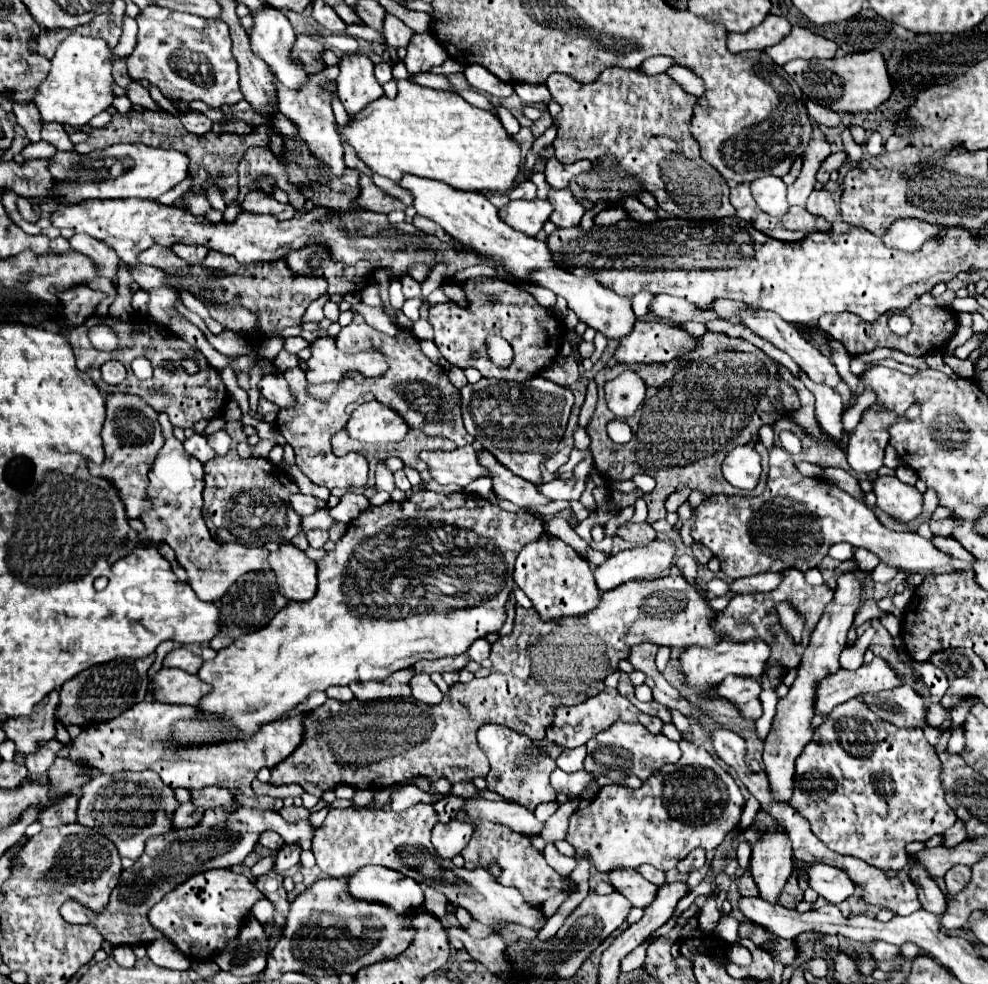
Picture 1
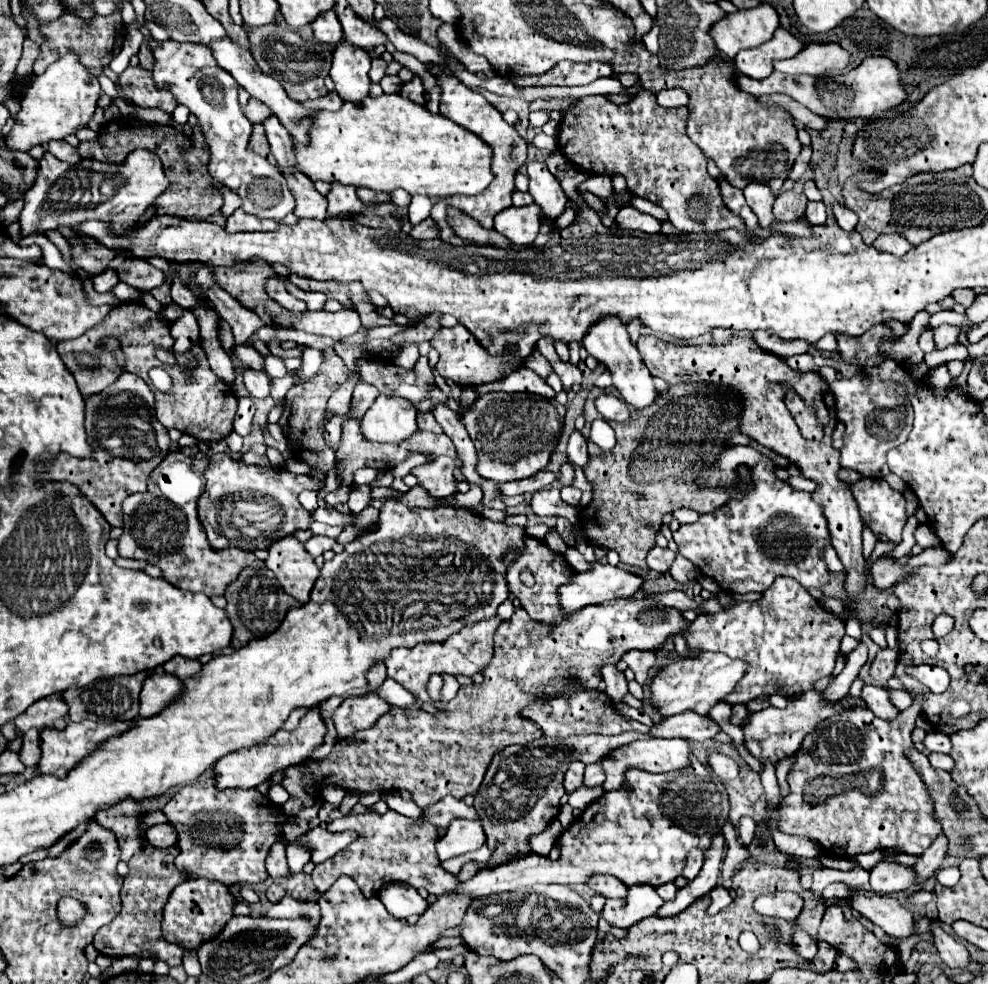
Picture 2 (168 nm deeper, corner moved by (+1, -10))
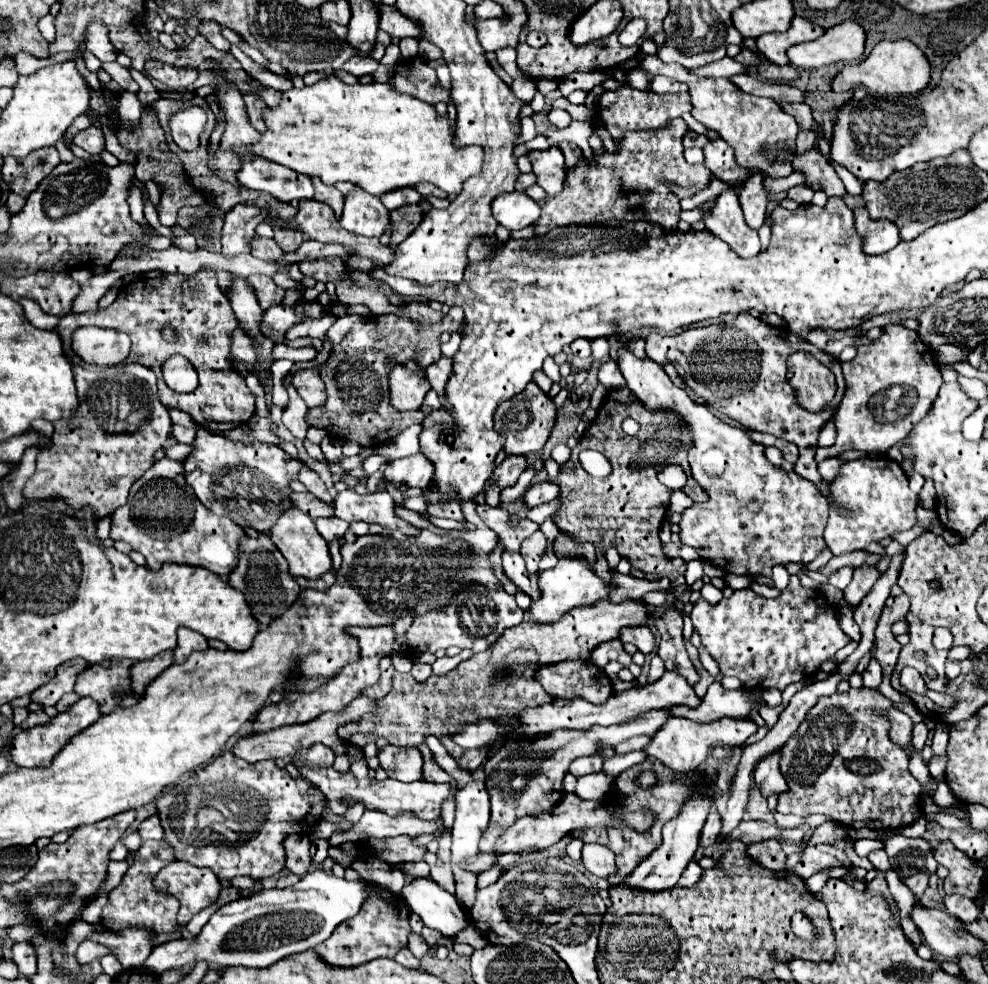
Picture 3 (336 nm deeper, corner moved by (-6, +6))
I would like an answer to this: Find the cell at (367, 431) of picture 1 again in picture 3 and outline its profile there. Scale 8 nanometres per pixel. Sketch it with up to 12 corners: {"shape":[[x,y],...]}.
{"shape":[[395,366],[389,376],[391,406],[419,410],[431,384]]}

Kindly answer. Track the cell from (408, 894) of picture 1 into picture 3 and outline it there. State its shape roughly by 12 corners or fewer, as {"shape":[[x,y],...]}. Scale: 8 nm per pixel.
{"shape":[[429,878],[403,888],[427,928],[455,938],[471,924],[457,898]]}

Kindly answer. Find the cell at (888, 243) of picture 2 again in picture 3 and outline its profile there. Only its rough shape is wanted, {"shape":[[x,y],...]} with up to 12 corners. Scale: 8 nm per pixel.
{"shape":[[855,210],[855,228],[865,254],[883,254],[897,246],[891,220],[871,220]]}

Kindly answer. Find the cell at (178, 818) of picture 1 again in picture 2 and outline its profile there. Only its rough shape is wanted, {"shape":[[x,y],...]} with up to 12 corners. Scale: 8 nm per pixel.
{"shape":[[168,822],[150,826],[148,844],[166,848],[176,844],[174,826]]}

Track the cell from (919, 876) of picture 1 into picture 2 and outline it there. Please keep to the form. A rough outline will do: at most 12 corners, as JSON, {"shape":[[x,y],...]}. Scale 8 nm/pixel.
{"shape":[[930,918],[936,950],[948,968],[966,968],[968,950]]}

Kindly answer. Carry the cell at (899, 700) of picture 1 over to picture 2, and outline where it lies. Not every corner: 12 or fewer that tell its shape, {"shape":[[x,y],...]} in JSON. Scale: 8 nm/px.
{"shape":[[866,684],[860,696],[882,720],[898,718],[888,690]]}

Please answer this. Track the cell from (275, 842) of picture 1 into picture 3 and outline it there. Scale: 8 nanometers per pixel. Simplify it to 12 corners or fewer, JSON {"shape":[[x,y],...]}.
{"shape":[[305,834],[285,840],[287,870],[303,878],[311,866]]}

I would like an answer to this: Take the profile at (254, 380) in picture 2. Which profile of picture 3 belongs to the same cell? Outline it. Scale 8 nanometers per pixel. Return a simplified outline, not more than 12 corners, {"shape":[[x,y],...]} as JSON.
{"shape":[[241,328],[233,330],[231,354],[235,360],[253,364],[251,340]]}

